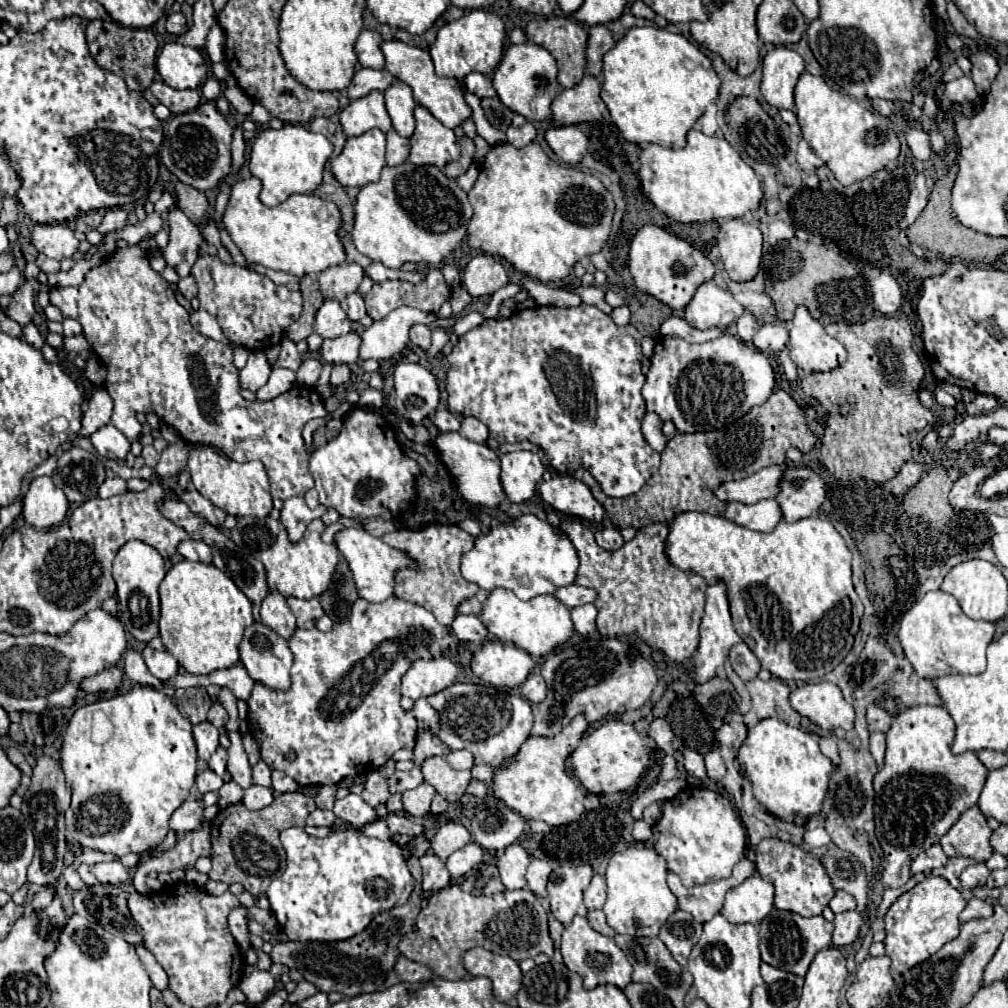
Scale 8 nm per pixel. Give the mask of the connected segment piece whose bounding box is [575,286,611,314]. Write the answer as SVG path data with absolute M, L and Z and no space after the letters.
M579 286L579 288L575 290L575 294L579 294L585 304L597 306L599 310L603 310L603 312L607 312L607 314L611 312L611 306L605 302L605 290L603 290L603 288L599 288L599 286L589 286L589 288Z

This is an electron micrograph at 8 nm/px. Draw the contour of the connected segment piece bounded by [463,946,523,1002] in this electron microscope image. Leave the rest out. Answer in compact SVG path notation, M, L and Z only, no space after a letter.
M471 948L463 956L463 964L467 974L471 976L485 976L493 982L493 994L499 1002L509 1002L517 996L521 988L521 970L519 964L501 954L491 954L483 948Z

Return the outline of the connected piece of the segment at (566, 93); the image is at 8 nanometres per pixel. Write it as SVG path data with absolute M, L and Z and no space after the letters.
M587 74L577 86L561 90L551 104L553 126L569 126L579 122L597 122L605 112L605 102L601 100L601 82Z

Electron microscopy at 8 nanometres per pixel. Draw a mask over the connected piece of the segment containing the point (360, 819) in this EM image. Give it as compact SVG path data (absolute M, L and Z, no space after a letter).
M347 794L343 800L335 800L333 814L353 828L361 828L375 820L375 810L365 804L365 800L357 794Z

